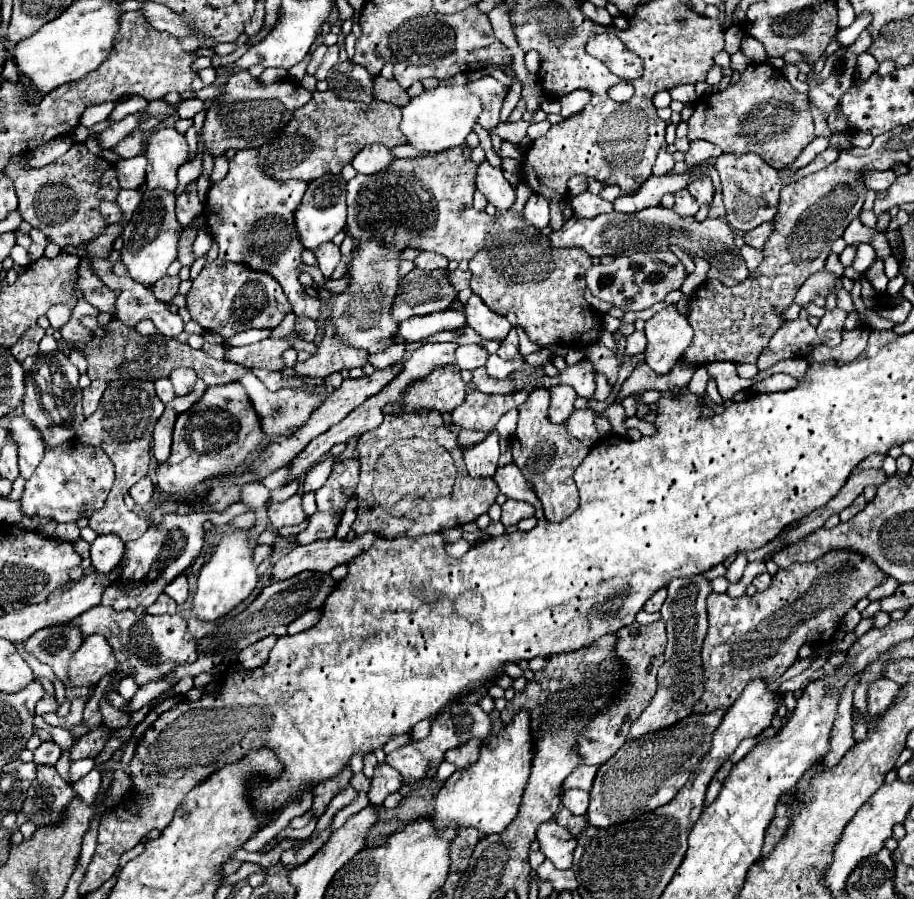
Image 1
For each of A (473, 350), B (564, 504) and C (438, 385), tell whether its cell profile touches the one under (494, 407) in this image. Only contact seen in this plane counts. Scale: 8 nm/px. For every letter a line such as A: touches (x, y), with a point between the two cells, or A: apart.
A: apart
B: touches (525, 399)
C: touches (460, 404)

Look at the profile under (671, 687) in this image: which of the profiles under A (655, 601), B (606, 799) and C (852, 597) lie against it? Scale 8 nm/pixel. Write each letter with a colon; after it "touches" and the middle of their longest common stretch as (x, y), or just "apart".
A: touches (664, 600)
B: touches (661, 729)
C: touches (700, 652)

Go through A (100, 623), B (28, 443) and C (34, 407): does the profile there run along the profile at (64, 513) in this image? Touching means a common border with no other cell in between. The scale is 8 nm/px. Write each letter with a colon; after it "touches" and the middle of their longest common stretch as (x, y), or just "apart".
A: apart
B: touches (38, 464)
C: touches (61, 443)

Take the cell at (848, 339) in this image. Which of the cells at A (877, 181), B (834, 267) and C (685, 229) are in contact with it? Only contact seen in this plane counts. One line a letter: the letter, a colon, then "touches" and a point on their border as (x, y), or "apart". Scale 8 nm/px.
A: apart
B: apart
C: apart

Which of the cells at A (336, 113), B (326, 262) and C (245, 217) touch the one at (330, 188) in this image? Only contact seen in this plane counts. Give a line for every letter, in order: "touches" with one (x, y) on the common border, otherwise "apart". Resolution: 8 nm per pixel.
A: touches (323, 175)
B: touches (321, 243)
C: touches (294, 220)

